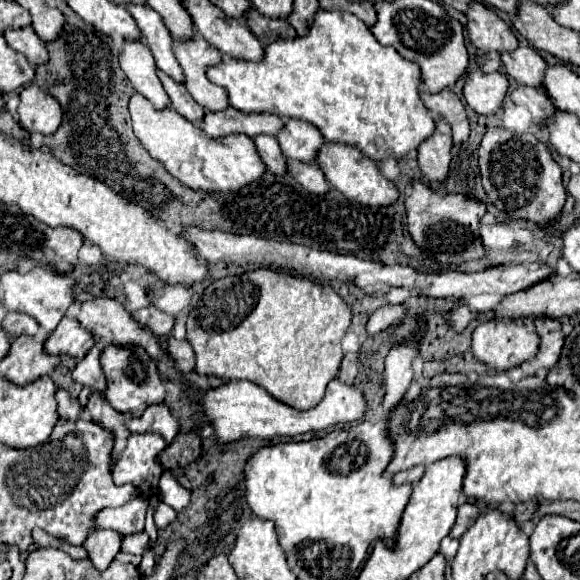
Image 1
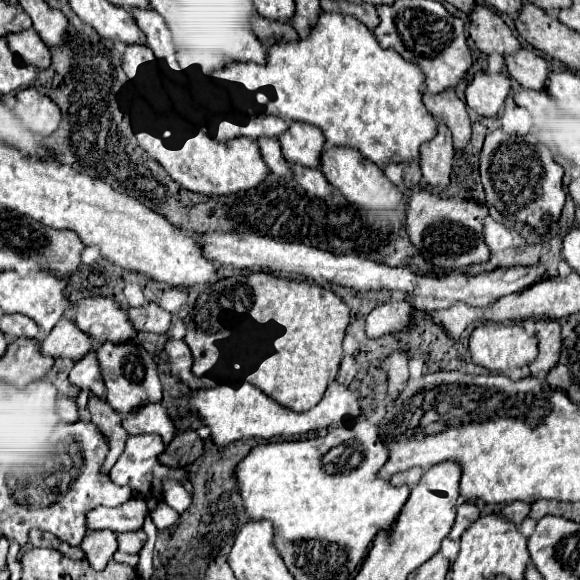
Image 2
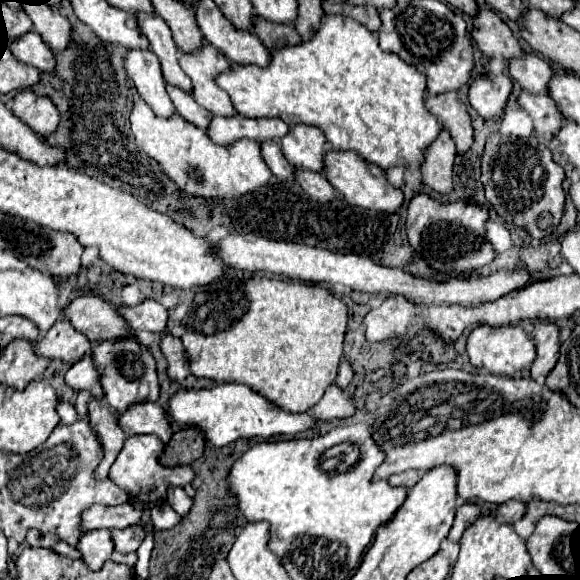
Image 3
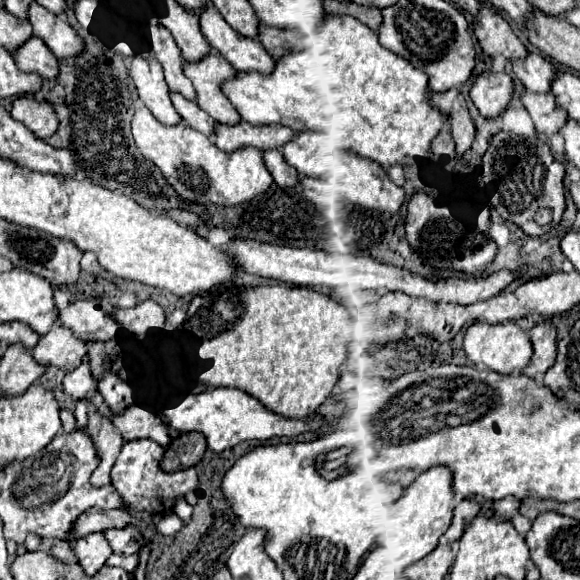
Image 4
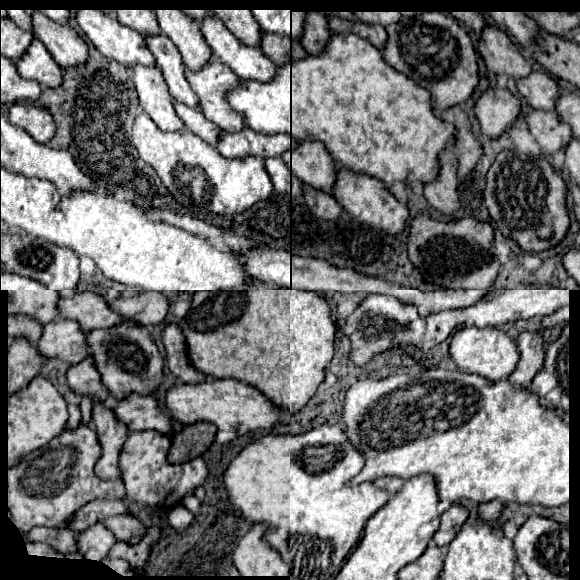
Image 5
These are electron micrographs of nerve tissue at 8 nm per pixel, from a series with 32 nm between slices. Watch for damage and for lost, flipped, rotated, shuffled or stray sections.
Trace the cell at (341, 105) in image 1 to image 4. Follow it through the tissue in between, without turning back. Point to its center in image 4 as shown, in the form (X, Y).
(368, 101)

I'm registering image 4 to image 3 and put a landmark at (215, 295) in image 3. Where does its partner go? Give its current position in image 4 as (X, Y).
(216, 299)

